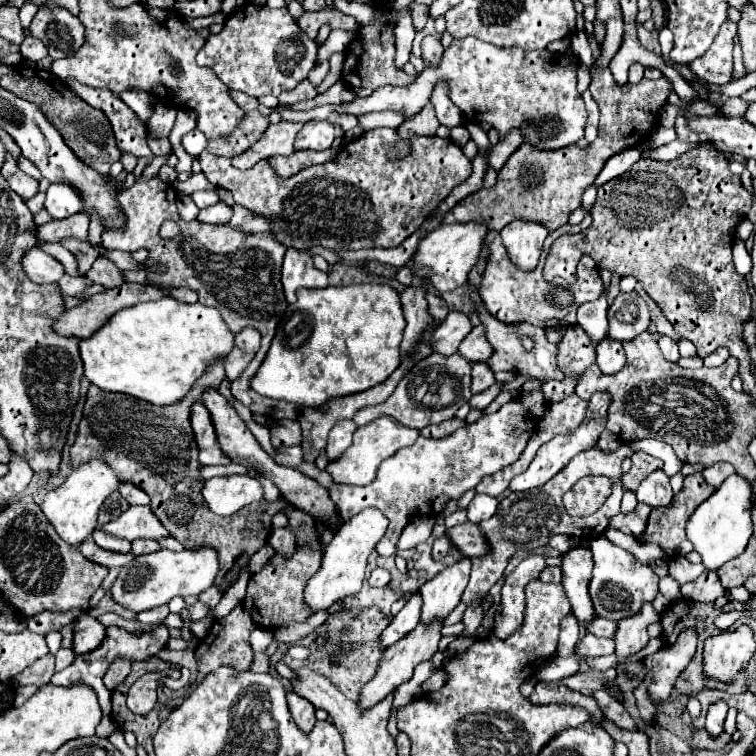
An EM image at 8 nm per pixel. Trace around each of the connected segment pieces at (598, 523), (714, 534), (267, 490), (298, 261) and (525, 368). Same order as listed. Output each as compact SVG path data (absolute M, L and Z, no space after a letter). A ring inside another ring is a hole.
M621 445L617 451L601 451L599 447L593 447L589 451L583 451L581 455L575 455L573 461L569 461L569 465L565 469L561 469L553 479L549 479L543 487L535 487L533 491L523 491L523 493L509 493L499 503L497 513L489 521L481 523L481 529L485 531L485 537L491 545L491 553L485 557L473 557L471 559L471 563L473 563L471 579L469 579L469 585L463 593L463 601L465 603L483 601L487 591L501 579L501 575L507 567L507 561L515 551L539 549L539 547L547 545L553 535L569 535L569 537L583 539L583 541L591 541L591 539L603 535L607 525L609 525L609 519L619 513L619 503L623 497L623 487L619 483L621 461L625 455L629 457L631 453L633 451L625 445ZM585 475L607 475L613 479L613 483L619 483L619 485L613 487L613 493L599 507L599 511L595 511L589 517L571 517L571 515L567 515L561 499L573 487L573 483Z
M735 473L689 517L687 539L693 543L693 549L701 555L701 563L705 569L717 571L721 565L739 557L745 551L747 541L753 535L751 497L753 497L751 483Z
M255 477L259 483L261 483L261 487L263 487L263 493L265 493L265 499L267 501L279 501L281 499L281 493L279 493L279 489L273 485L273 483L269 483L265 477Z
M289 249L285 253L283 271L281 271L281 283L285 291L287 303L295 303L295 291L299 287L325 287L327 285L327 273L315 269L313 259L305 251Z
M467 281L469 285L469 293L467 297L471 299L471 303L475 303L475 313L479 315L481 319L481 325L485 327L485 333L487 333L487 341L491 343L493 347L493 355L487 359L487 365L493 369L493 371L519 371L521 375L529 375L529 377L535 377L535 379L541 379L541 381L549 381L549 379L563 379L563 373L557 369L557 363L555 363L555 355L557 355L557 347L553 343L547 341L545 337L545 331L531 325L531 323L503 323L499 319L495 319L493 315L489 315L489 311L485 309L479 293L477 293L477 287ZM521 335L529 335L529 337L535 337L535 339L541 339L541 343L535 343L535 349L533 351L525 351L523 345L521 345Z

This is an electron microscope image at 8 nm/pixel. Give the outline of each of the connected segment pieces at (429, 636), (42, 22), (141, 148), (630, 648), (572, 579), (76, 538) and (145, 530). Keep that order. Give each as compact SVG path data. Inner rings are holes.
M421 623L409 633L405 635L401 641L397 641L393 647L389 647L379 665L377 665L377 671L373 675L371 681L367 681L361 691L359 691L359 707L361 709L371 709L373 705L377 705L379 701L383 701L389 693L393 693L401 683L407 683L411 677L413 677L413 669L423 663L423 661L429 661L435 653L437 653L437 643L441 639L441 627L437 627L437 631L429 631L429 627L421 627Z
M47 5L39 7L37 15L31 21L29 27L31 35L41 39L43 45L47 47L47 57L37 61L39 69L49 71L51 63L55 59L69 57L85 43L85 33L83 33L83 23L75 21L75 15L71 15L67 9L47 9Z
M65 79L65 83L77 97L107 115L121 153L129 153L135 157L153 157L151 149L147 147L147 125L141 123L141 119L137 119L137 115L133 115L133 111L119 97L113 95L113 91L93 89L71 79Z
M643 603L637 615L619 619L617 631L615 631L615 637L613 637L613 641L617 645L617 649L615 649L617 657L625 659L625 657L637 653L639 649L643 649L649 641L647 627L655 621L659 621L659 613L653 609L651 603Z
M577 541L575 547L571 547L561 561L563 571L563 587L567 591L567 597L571 601L571 609L577 615L581 627L585 627L591 617L595 615L593 605L589 603L589 575L593 569L591 551L583 541Z
M93 459L81 467L75 467L63 485L49 491L41 503L41 511L65 543L79 547L95 531L97 511L103 499L109 497L109 493L117 491L119 485L121 481L113 475L113 471L109 471L109 467L105 467L105 463L101 463L99 459Z
M129 507L117 521L111 521L103 525L105 531L123 537L123 539L165 539L169 537L169 531L159 523L159 519L153 515L153 511L145 507Z

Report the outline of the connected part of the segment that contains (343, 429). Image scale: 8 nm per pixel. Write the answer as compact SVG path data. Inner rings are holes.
M353 421L335 423L335 427L329 431L329 441L327 441L329 459L337 459L337 455L341 455L341 451L345 451L351 445L355 429L357 429L357 425Z

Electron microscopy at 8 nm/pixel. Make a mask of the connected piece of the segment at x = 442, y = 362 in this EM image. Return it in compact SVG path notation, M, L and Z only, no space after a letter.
M431 353L429 357L425 357L413 365L413 369L399 381L397 389L393 391L393 395L385 403L357 411L353 421L361 427L381 415L389 415L405 427L423 429L431 423L441 423L445 419L451 419L455 415L455 411L471 399L471 391L469 391L471 371L469 371L469 367L471 367L471 363L465 361L459 353L451 355L449 359L441 359L441 355Z

